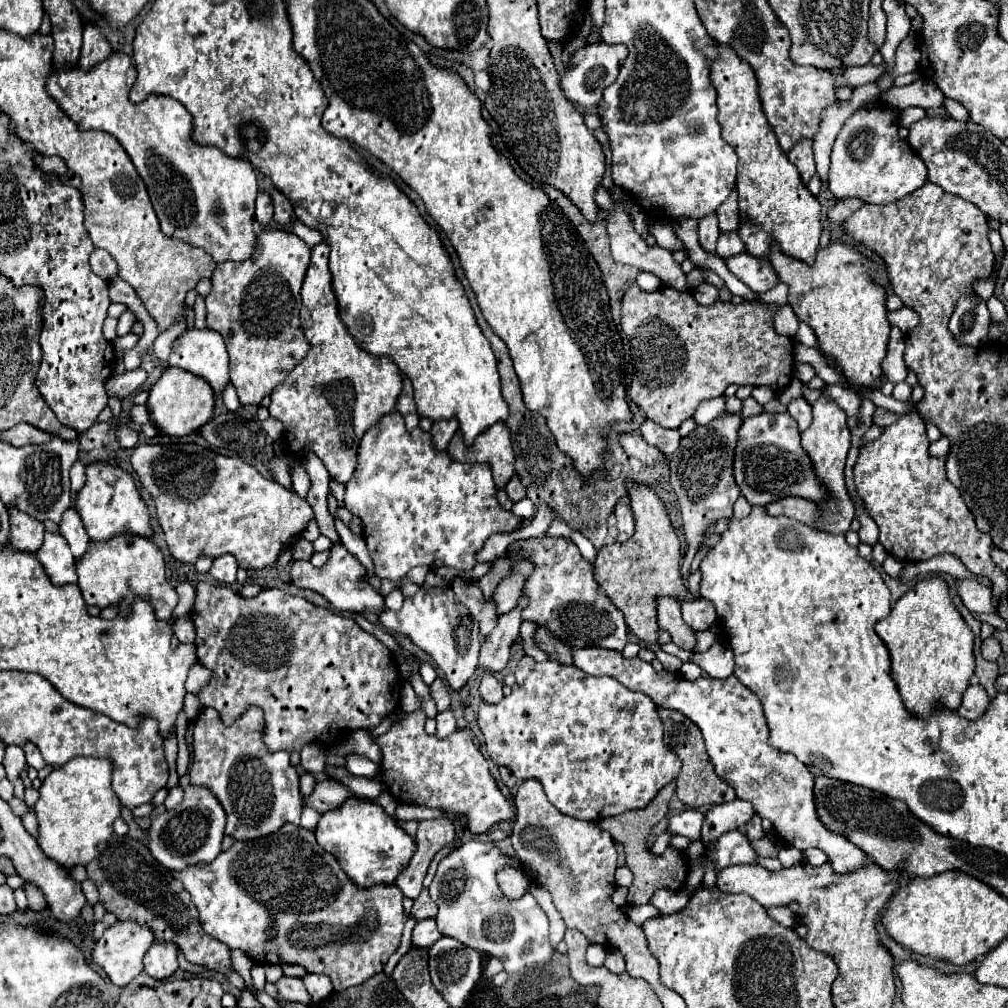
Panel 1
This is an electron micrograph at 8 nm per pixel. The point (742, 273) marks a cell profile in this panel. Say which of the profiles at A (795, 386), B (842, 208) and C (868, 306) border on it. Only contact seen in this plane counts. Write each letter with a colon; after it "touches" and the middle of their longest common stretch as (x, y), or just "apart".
A: apart
B: apart
C: touches (774, 269)

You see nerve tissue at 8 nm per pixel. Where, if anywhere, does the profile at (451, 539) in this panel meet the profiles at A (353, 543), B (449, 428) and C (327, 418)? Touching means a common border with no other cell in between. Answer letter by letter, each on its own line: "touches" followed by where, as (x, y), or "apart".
A: touches (369, 553)
B: touches (433, 445)
C: touches (361, 441)

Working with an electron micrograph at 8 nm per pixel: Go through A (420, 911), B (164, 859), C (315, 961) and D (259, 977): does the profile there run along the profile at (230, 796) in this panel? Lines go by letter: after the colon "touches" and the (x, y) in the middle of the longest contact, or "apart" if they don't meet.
A: apart
B: touches (217, 800)
C: touches (269, 834)
D: apart

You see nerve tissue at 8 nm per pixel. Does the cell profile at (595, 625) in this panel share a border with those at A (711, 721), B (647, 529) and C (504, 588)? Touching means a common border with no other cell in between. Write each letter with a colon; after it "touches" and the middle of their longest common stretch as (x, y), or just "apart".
A: touches (597, 646)
B: touches (609, 598)
C: touches (530, 570)

